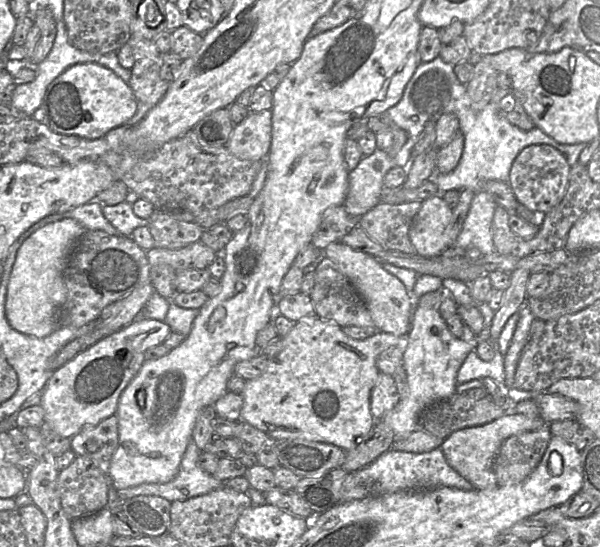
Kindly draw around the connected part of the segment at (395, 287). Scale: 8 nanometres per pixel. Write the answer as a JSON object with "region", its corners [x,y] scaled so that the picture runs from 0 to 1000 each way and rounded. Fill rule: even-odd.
{"region":[[[568,441],[550,444],[540,455],[540,468],[558,479],[593,527],[608,550],[623,596],[630,605],[662,614],[680,611],[685,600],[692,550],[688,541],[678,534],[668,512],[643,495],[635,479],[620,466],[590,457]]]}

